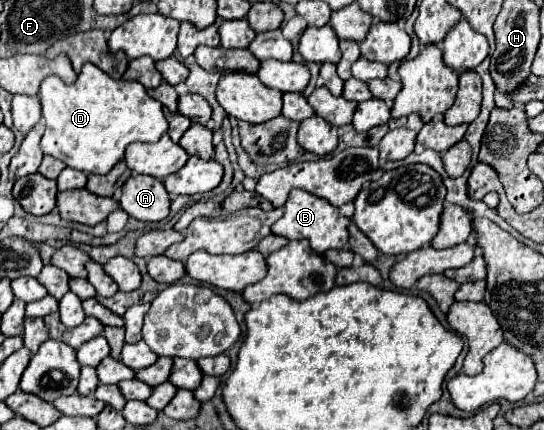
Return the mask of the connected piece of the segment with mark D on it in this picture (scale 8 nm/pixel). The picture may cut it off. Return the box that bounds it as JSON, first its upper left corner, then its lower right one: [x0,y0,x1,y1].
[38,63,168,175]

